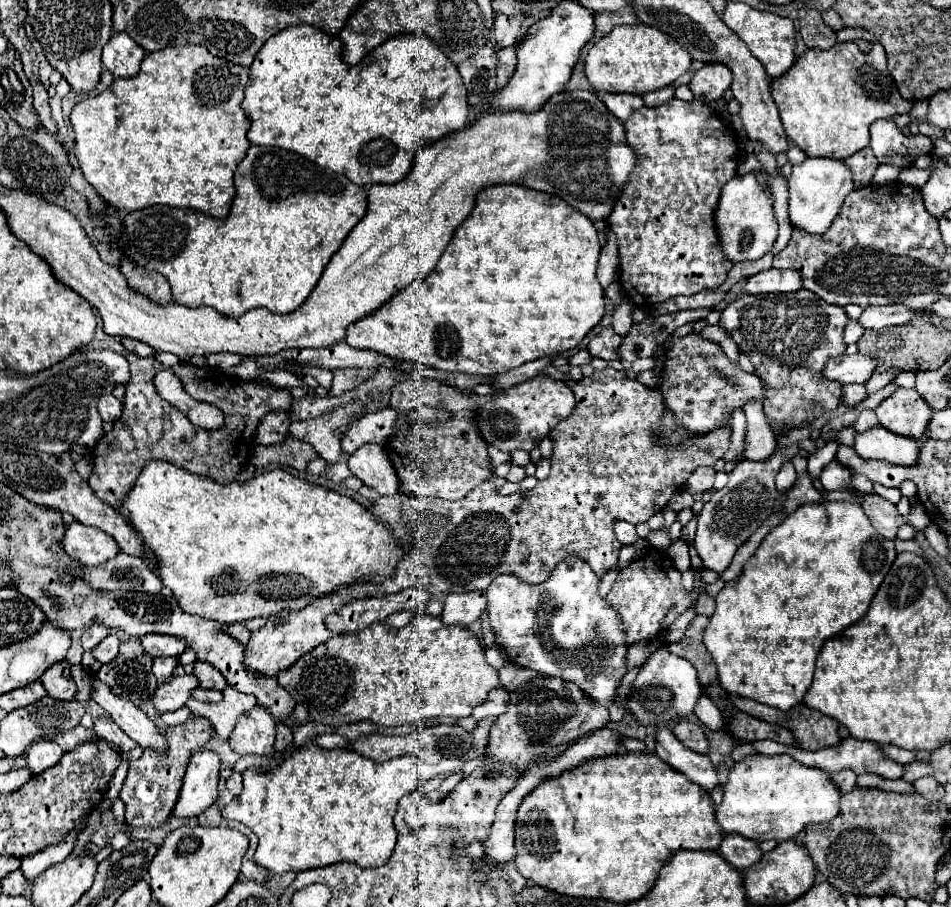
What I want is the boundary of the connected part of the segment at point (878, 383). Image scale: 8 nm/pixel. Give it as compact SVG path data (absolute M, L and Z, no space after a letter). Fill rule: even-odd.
M892 369L888 373L874 373L874 377L866 383L866 389L870 389L870 393L874 393L874 391L882 389L884 385L888 385L890 381L894 381L900 373L902 373L902 369Z

